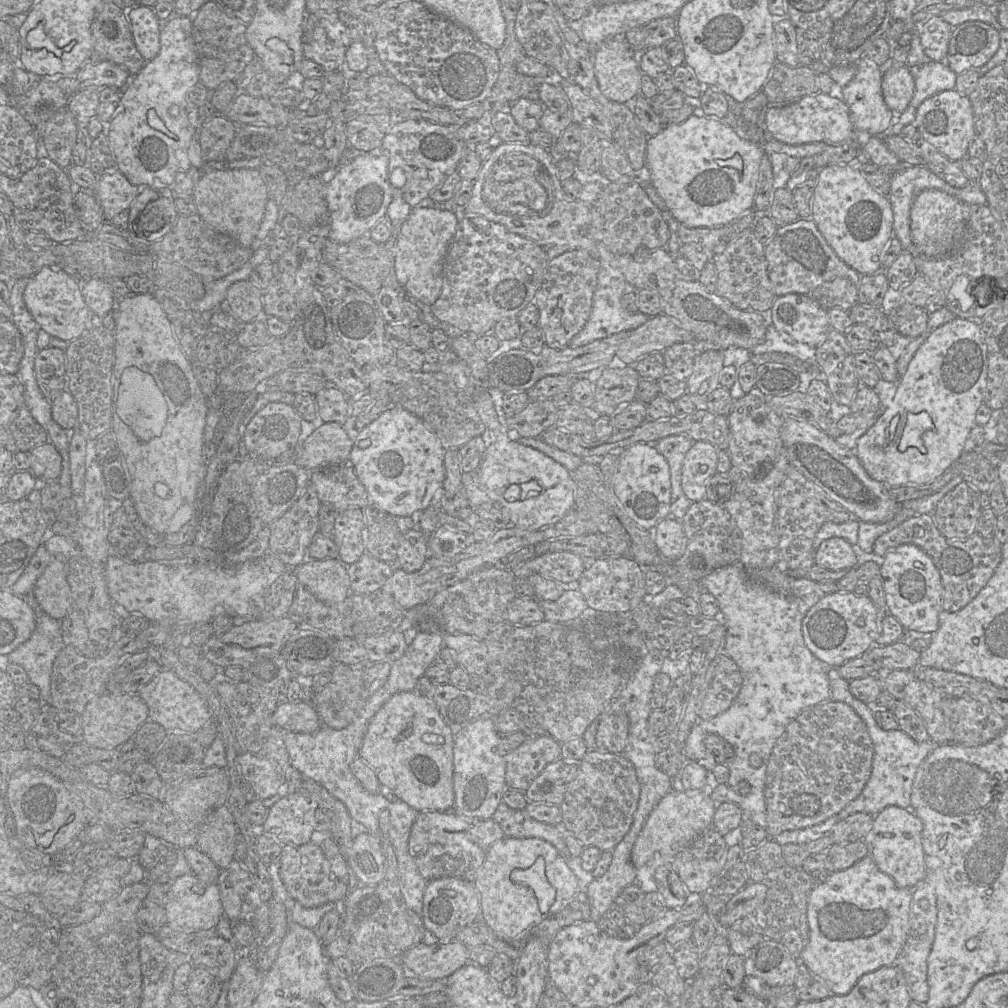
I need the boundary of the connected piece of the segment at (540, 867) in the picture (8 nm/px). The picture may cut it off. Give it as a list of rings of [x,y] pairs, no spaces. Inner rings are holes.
[[[538,857],[527,869],[514,869],[510,879],[517,884],[529,887],[535,894],[541,913],[546,913],[553,902],[555,891],[548,883],[545,874],[545,861]]]

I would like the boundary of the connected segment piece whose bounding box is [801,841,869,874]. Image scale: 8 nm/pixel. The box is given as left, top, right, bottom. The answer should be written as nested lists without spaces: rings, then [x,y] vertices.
[[[864,841],[849,844],[833,845],[828,849],[810,855],[801,869],[809,874],[816,870],[826,870],[830,873],[845,870],[862,858],[869,855]]]

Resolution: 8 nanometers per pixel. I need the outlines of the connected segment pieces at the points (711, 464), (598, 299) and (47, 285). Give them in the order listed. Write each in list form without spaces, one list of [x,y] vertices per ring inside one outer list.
[[[695,441],[687,452],[682,472],[682,488],[691,502],[706,499],[706,481],[717,472],[719,449],[708,441]]]
[[[601,266],[598,273],[597,287],[593,295],[592,308],[588,321],[582,330],[569,343],[571,347],[587,345],[595,340],[603,339],[623,331],[633,330],[648,320],[648,315],[641,312],[628,312],[621,304],[622,295],[627,291],[635,291],[624,278],[621,272],[610,266]]]
[[[43,267],[31,276],[24,291],[24,301],[42,330],[67,342],[89,332],[96,324],[101,324],[100,318],[86,305],[80,283],[61,269]]]

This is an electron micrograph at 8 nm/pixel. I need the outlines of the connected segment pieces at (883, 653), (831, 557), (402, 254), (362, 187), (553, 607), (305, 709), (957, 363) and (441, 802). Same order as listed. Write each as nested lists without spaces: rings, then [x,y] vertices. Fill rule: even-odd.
[[[896,642],[889,645],[873,645],[867,652],[877,665],[877,676],[882,679],[893,670],[912,669],[919,665],[920,652],[910,646]]]
[[[840,537],[824,540],[818,547],[814,560],[816,565],[833,571],[851,569],[859,563],[852,545]]]
[[[415,206],[403,221],[398,235],[395,274],[400,285],[413,298],[432,305],[443,286],[443,263],[458,225],[454,213],[447,210]]]
[[[381,148],[353,157],[338,168],[330,167],[320,177],[325,183],[325,198],[330,213],[329,237],[347,243],[369,235],[371,229],[386,215],[395,189],[389,182],[389,159]]]
[[[578,582],[565,585],[565,591],[556,601],[539,600],[539,604],[544,612],[544,620],[556,623],[573,621],[591,610]]]
[[[304,701],[278,704],[273,720],[280,728],[299,733],[314,733],[323,725],[315,707]]]
[[[954,318],[930,332],[923,344],[918,348],[913,358],[909,362],[908,368],[898,380],[896,393],[890,405],[880,414],[876,422],[857,440],[854,449],[856,456],[861,462],[867,474],[874,480],[885,484],[887,487],[930,484],[942,476],[965,451],[965,446],[972,428],[976,425],[975,418],[979,407],[984,403],[984,393],[988,374],[988,354],[987,344],[983,336],[981,326],[972,320]]]
[[[415,691],[393,695],[370,720],[359,757],[376,773],[382,788],[413,809],[453,811],[454,735],[437,706]]]

